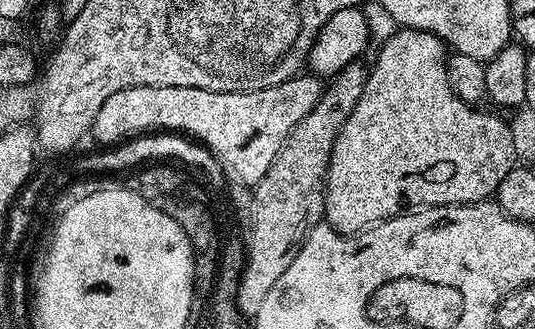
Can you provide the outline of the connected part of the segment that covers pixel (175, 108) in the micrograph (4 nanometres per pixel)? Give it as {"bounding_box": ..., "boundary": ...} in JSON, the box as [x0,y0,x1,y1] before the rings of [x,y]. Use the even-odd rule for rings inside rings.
{"bounding_box":[92,74,323,186],"boundary":[[[299,74],[290,80],[285,80],[280,86],[255,92],[213,92],[199,88],[153,88],[152,86],[125,88],[112,94],[112,98],[104,102],[104,106],[94,119],[92,136],[94,140],[98,139],[102,146],[114,146],[127,138],[150,134],[155,130],[165,130],[170,134],[185,134],[215,157],[222,168],[223,177],[231,185],[240,186],[240,178],[244,176],[246,186],[253,186],[260,182],[260,178],[264,178],[264,174],[268,174],[268,166],[272,166],[280,150],[280,142],[284,142],[292,126],[296,126],[296,122],[300,122],[300,118],[308,115],[316,106],[316,102],[320,102],[323,91],[323,81],[313,74]],[[258,132],[262,132],[262,142],[266,136],[266,146],[242,146],[252,138],[260,138]]]}

